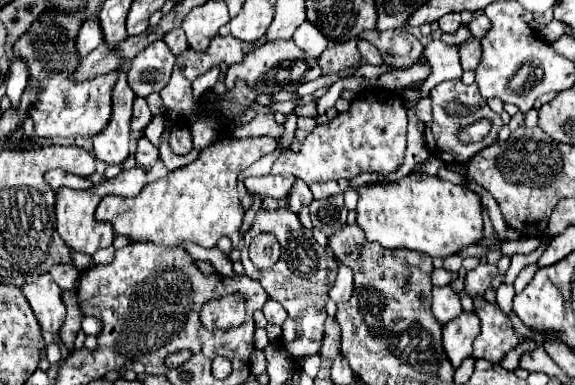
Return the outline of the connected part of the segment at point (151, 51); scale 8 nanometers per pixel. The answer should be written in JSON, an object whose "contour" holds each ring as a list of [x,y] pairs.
{"contour":[[[163,40],[153,42],[131,60],[127,70],[131,90],[141,98],[149,96],[151,92],[159,92],[163,86],[167,86],[173,66],[175,54],[169,50],[169,46]]]}

